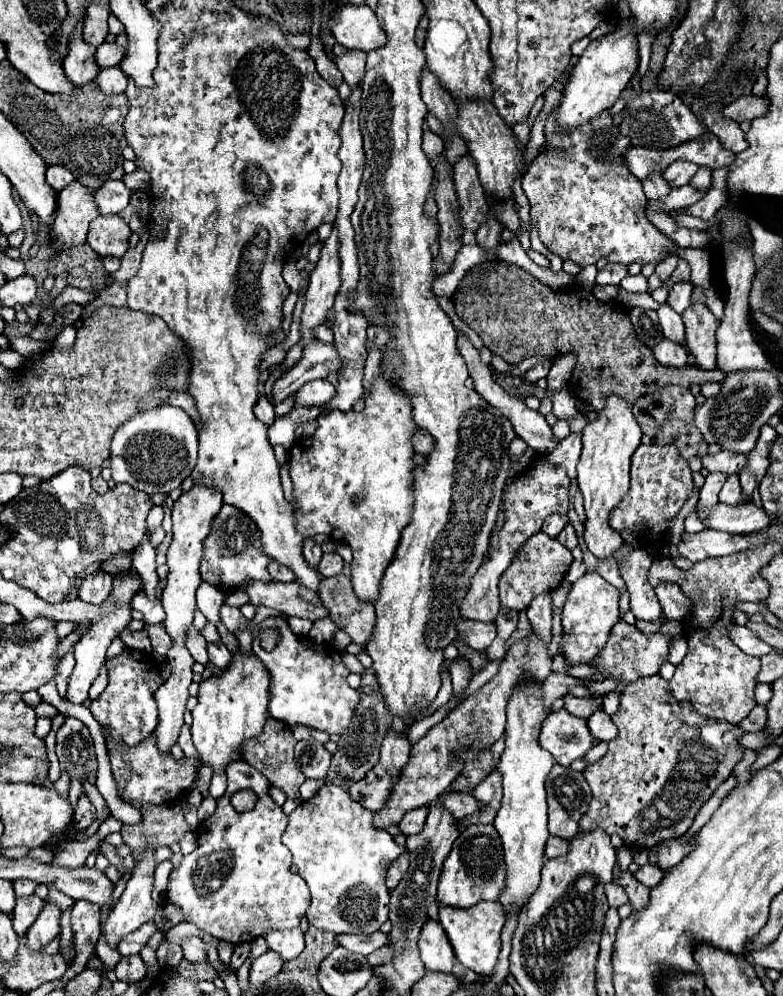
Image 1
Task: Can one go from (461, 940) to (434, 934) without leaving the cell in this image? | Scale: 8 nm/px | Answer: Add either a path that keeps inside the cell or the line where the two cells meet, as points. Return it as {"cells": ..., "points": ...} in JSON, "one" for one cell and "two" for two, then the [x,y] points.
{"cells":"two","points":[[439,921],[448,935],[448,940],[452,944],[456,958],[466,968],[473,970],[479,975],[480,981]]}

